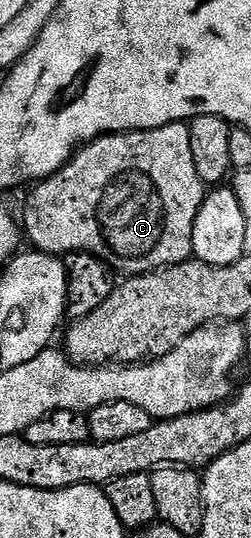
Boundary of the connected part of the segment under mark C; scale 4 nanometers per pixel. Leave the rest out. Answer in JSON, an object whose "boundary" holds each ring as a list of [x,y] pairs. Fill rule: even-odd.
{"boundary":[[[172,122],[154,130],[103,134],[93,142],[86,142],[62,170],[36,183],[32,190],[33,195],[25,206],[23,230],[40,253],[104,256],[125,276],[149,274],[194,257],[193,229],[199,208],[205,202],[207,183],[199,176],[192,136],[186,123]]]}

